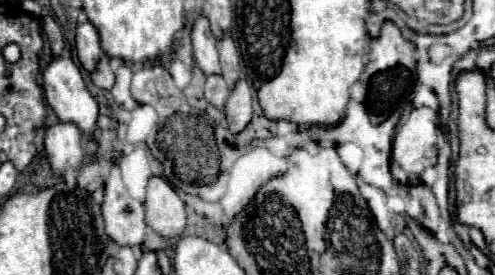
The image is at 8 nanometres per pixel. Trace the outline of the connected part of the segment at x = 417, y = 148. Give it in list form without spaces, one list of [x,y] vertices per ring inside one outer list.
[[[430,107],[412,109],[406,121],[396,129],[392,159],[408,173],[420,175],[436,163],[436,121],[438,113]]]

